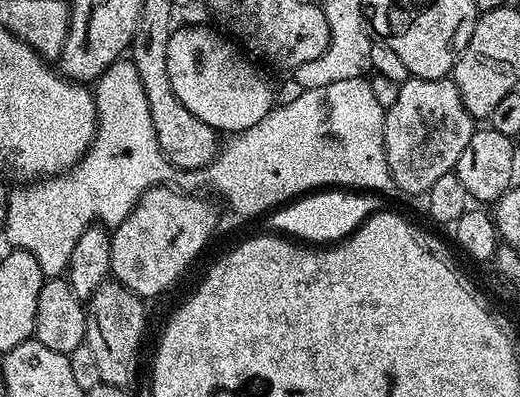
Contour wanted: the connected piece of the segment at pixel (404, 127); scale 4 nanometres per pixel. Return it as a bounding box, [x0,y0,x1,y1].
[385,77,476,196]

